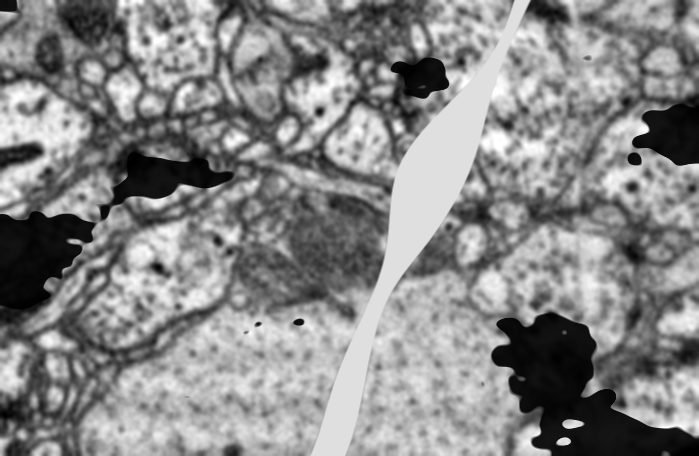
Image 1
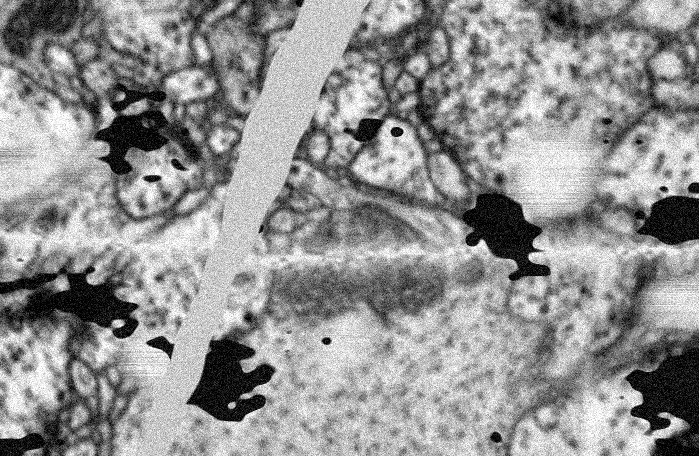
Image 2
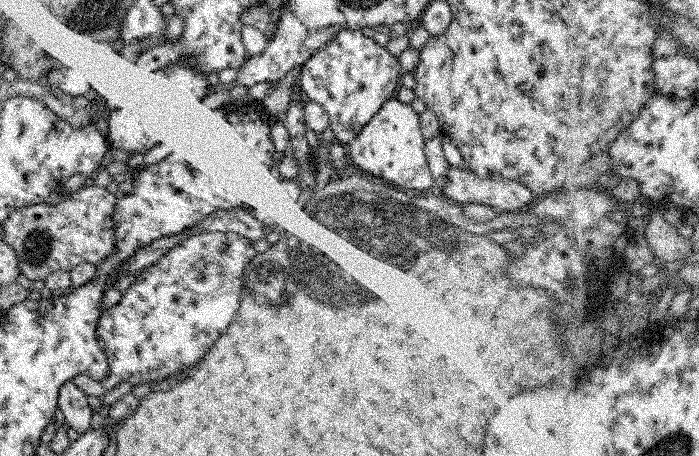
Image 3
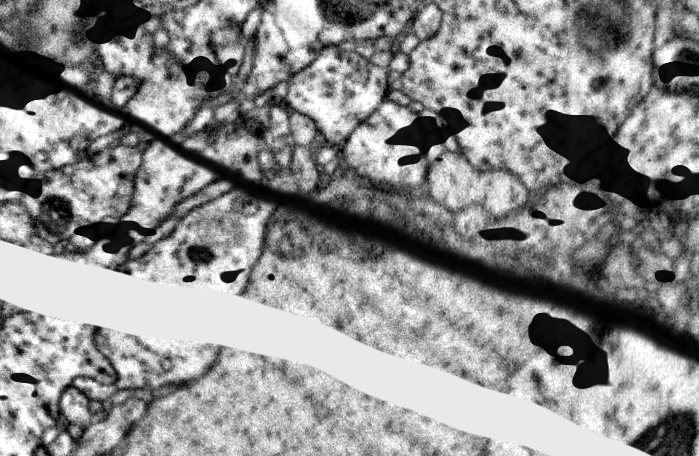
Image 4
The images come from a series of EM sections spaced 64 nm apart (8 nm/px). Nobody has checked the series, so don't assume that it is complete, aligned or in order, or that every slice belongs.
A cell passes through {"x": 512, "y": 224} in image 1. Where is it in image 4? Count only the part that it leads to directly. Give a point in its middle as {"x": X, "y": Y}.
{"x": 451, "y": 179}

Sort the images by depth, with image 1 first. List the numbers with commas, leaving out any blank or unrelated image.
1, 2, 3, 4

